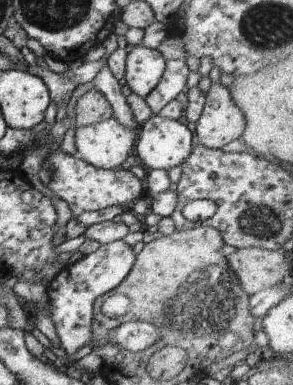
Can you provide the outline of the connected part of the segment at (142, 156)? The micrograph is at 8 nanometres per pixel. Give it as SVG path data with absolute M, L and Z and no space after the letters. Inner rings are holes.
M153 115L139 127L134 154L150 170L167 170L181 165L196 143L189 125Z

